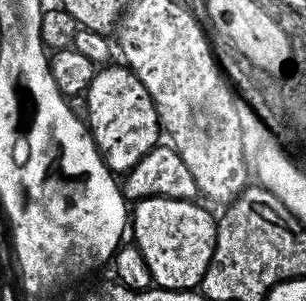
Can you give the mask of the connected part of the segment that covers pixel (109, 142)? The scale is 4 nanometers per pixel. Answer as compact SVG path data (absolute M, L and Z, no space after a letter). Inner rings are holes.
M114 66L99 70L98 76L86 90L85 118L88 120L89 134L95 147L102 152L106 166L115 173L128 173L149 151L159 146L161 139L158 138L163 138L164 132L158 121L157 107L148 89L128 66Z

